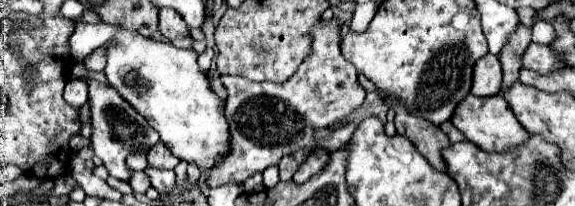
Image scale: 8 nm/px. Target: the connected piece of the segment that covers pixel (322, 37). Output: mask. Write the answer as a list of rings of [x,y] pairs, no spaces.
[[[333,17],[319,21],[311,29],[311,53],[293,77],[285,83],[251,83],[245,77],[221,75],[229,97],[225,119],[231,131],[231,155],[219,169],[211,169],[205,183],[219,187],[223,183],[245,183],[255,173],[277,165],[281,157],[299,149],[313,147],[315,131],[333,127],[357,111],[365,101],[365,89],[357,79],[355,67],[339,51],[341,23]]]

